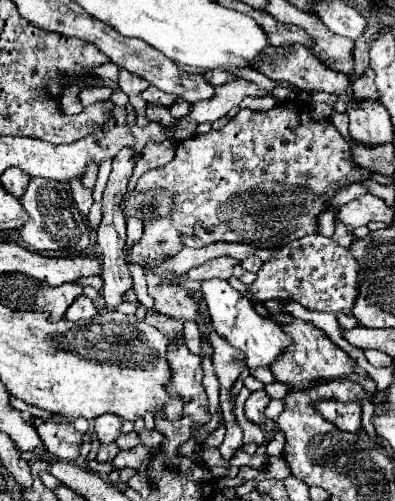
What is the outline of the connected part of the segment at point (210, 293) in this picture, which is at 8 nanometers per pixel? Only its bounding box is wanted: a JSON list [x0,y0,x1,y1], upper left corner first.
[202,279,290,369]

